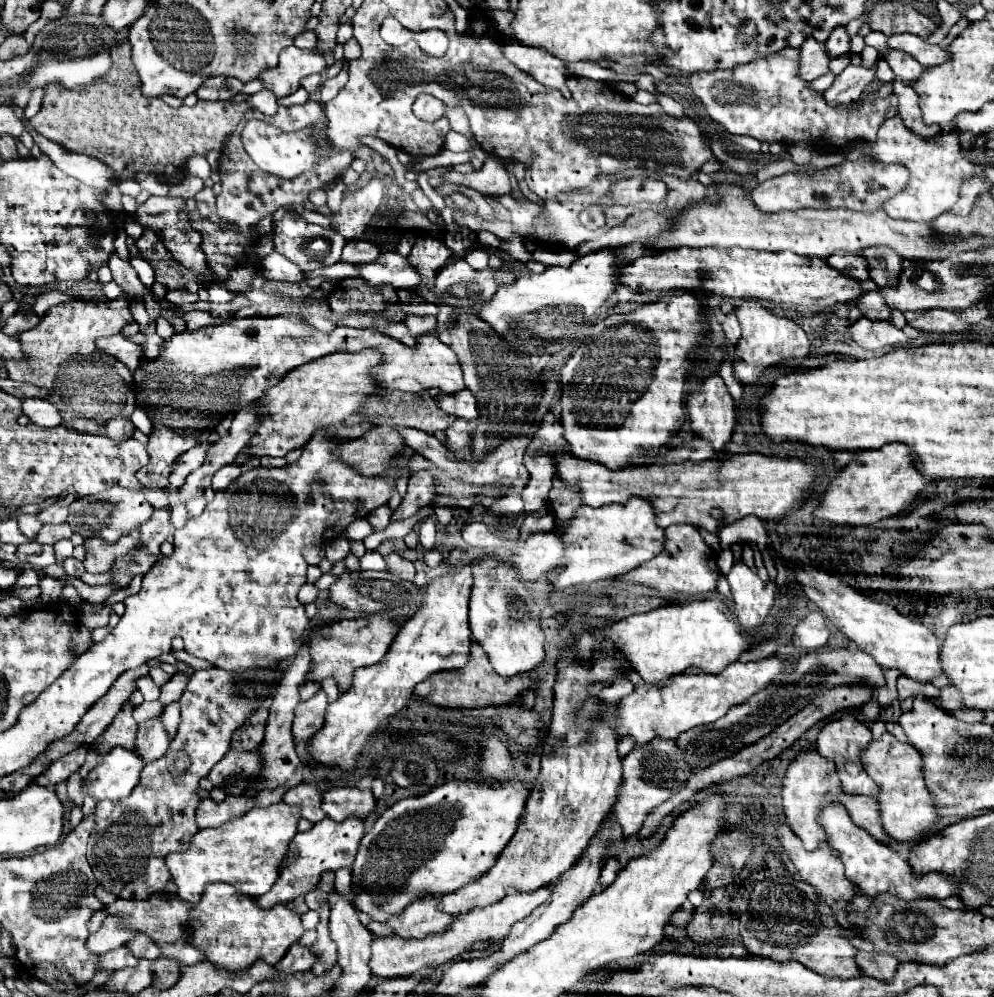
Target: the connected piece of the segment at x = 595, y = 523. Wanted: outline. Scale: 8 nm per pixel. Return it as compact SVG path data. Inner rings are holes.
M629 498L625 504L607 504L601 508L591 508L583 506L583 510L577 512L575 518L571 518L569 524L563 528L557 528L547 534L535 534L527 540L527 544L519 550L513 552L513 566L519 572L519 578L523 580L539 580L545 578L545 574L553 568L561 568L561 576L555 580L557 590L565 590L577 584L591 584L597 580L603 580L607 576L621 576L627 574L629 570L635 570L643 562L655 558L659 552L665 548L665 530L657 524L655 510L651 506L649 498Z

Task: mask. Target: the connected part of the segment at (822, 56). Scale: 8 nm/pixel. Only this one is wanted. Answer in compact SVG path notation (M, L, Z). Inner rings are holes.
M807 38L801 44L801 58L799 58L799 68L801 68L801 78L807 82L813 82L815 78L823 76L829 72L829 62L831 56L827 52L827 46L823 42L817 42L815 38Z

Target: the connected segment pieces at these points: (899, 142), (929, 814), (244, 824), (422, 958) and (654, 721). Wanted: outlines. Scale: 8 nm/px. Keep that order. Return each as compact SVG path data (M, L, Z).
M899 116L885 120L879 128L877 142L873 148L873 158L883 164L903 164L911 172L911 182L903 194L891 198L883 210L891 218L901 220L925 220L931 222L939 214L953 208L959 200L961 186L977 176L977 166L963 158L963 148L959 142L959 130L951 128L947 132L939 132L935 138L921 138L913 130L909 130Z
M885 732L881 740L873 740L871 746L863 752L863 766L881 790L877 798L881 802L881 820L885 832L891 838L919 840L937 824L939 808L933 804L933 796L929 794L925 784L923 758L911 744L903 744L889 732Z
M279 802L269 808L251 808L243 818L219 828L199 830L185 852L167 854L165 864L177 884L177 894L185 902L197 904L207 884L227 882L249 896L265 894L279 876L289 840L297 834L301 814L297 808Z
M545 884L533 892L517 892L507 890L505 898L487 906L487 908L473 908L467 914L461 914L455 918L455 926L451 930L437 934L437 936L425 936L425 938L381 938L373 942L373 958L371 958L371 972L379 978L401 978L411 976L419 972L421 968L437 968L445 962L451 962L453 958L471 952L473 944L479 942L501 942L507 936L507 930L517 922L527 918L537 906L549 900L551 886Z
M769 656L757 662L733 662L719 674L685 670L671 676L665 684L643 682L635 670L629 670L629 678L635 682L635 692L619 702L619 736L631 734L637 746L649 742L653 736L677 738L685 730L723 718L731 706L747 702L755 692L767 688L767 684L783 672L785 660L779 656Z

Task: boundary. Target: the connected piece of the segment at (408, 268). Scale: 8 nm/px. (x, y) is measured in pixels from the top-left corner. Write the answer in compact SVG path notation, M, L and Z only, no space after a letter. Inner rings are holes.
M381 252L379 258L371 264L359 264L359 278L371 286L389 284L397 290L413 290L421 282L419 270L409 262L407 256L397 252Z

